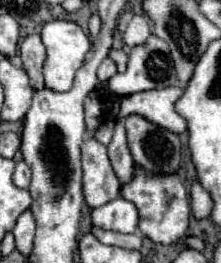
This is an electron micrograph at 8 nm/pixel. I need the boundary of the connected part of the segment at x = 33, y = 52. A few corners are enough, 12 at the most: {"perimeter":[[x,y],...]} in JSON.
{"perimeter":[[39,34],[27,36],[19,48],[33,90],[43,90],[47,60]]}

